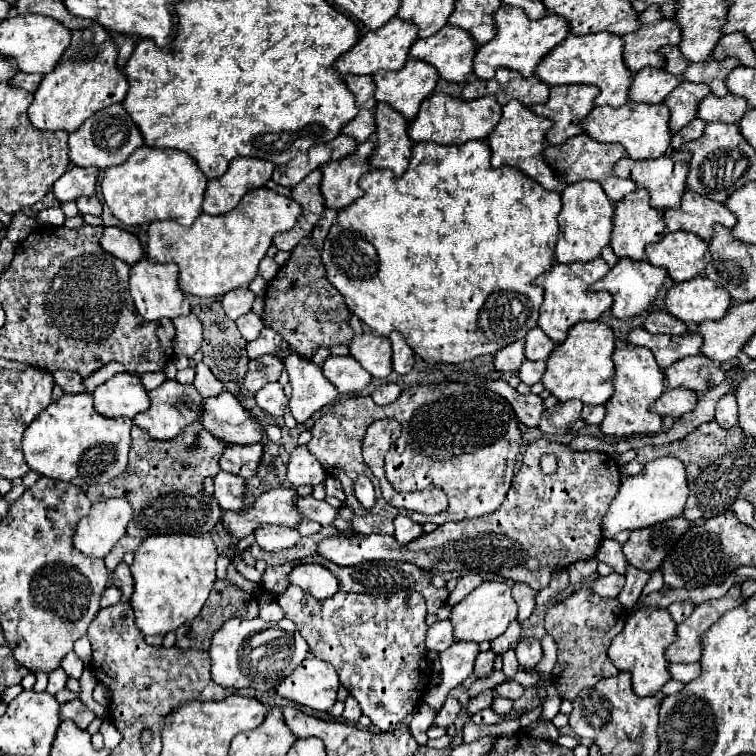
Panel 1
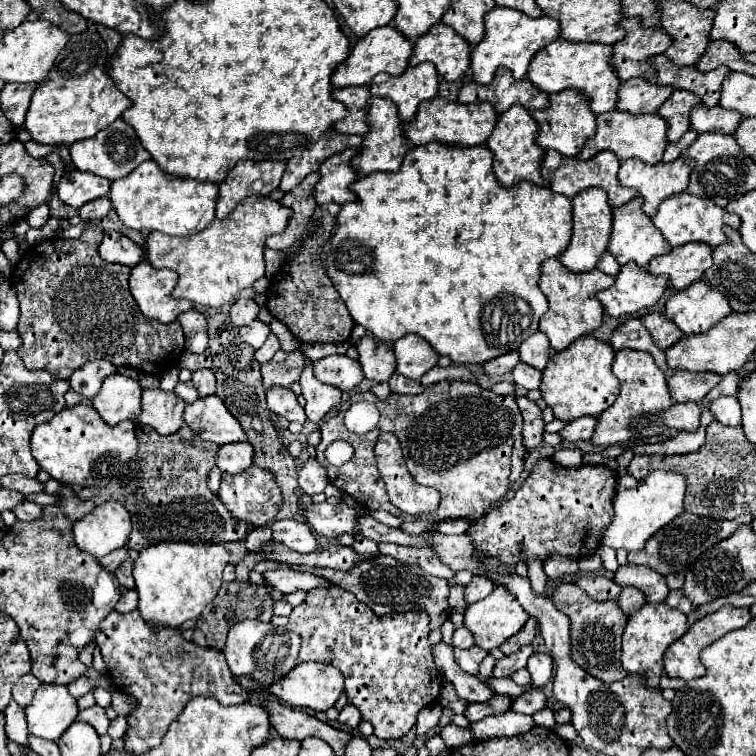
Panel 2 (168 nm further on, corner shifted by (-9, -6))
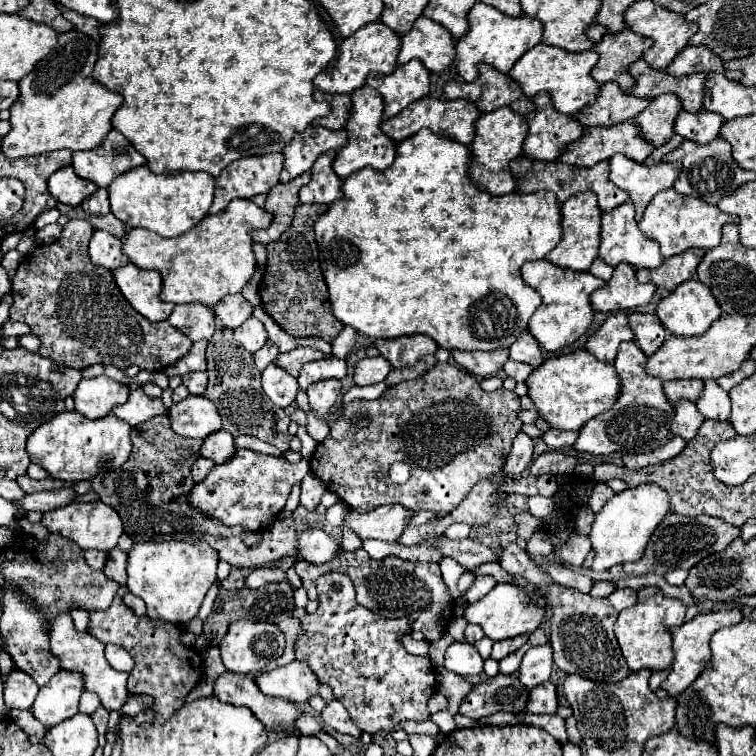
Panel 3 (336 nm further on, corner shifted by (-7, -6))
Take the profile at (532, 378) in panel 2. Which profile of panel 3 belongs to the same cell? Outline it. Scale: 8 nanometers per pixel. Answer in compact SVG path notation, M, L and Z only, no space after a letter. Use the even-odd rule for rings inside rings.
M507 360L505 362L505 366L503 366L503 370L507 372L507 376L509 378L513 378L513 380L517 380L517 382L525 382L527 378L529 378L529 374L531 374L531 366L529 364L523 364L523 362L515 362L515 360Z

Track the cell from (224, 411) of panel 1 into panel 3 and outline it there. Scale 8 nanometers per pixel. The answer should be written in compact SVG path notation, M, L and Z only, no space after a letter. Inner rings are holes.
M187 396L169 408L169 420L177 434L189 438L207 438L223 428L215 404L205 396Z

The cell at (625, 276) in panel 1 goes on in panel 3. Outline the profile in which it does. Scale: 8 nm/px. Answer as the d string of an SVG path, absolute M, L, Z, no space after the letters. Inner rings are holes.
M629 264L615 266L615 272L605 288L591 294L591 304L597 312L621 312L635 310L651 302L657 286L653 282L641 284L635 278L635 268Z

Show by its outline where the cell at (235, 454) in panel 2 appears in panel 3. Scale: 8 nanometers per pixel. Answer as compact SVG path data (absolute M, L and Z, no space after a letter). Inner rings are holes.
M219 430L217 434L211 434L209 438L203 440L201 456L213 460L215 464L225 464L225 462L229 462L229 458L233 458L235 450L237 448L235 448L233 436L225 430Z

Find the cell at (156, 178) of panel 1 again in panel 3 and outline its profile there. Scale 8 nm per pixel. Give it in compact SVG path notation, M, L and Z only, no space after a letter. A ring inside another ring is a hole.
M137 166L107 188L111 200L111 212L131 228L145 228L159 236L181 236L195 228L209 212L215 192L215 178L205 172L171 172L153 174L149 166Z

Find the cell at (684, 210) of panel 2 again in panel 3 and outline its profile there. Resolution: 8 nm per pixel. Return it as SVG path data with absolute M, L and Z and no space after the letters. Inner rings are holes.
M665 190L661 194L657 194L657 198L653 198L653 202L647 206L643 220L639 220L639 228L655 242L659 242L661 246L661 254L663 258L681 254L689 248L715 248L721 244L721 226L725 222L733 222L739 224L737 216L729 216L725 212L721 212L717 206L707 204L701 198L691 198L691 196L681 196L679 192Z

